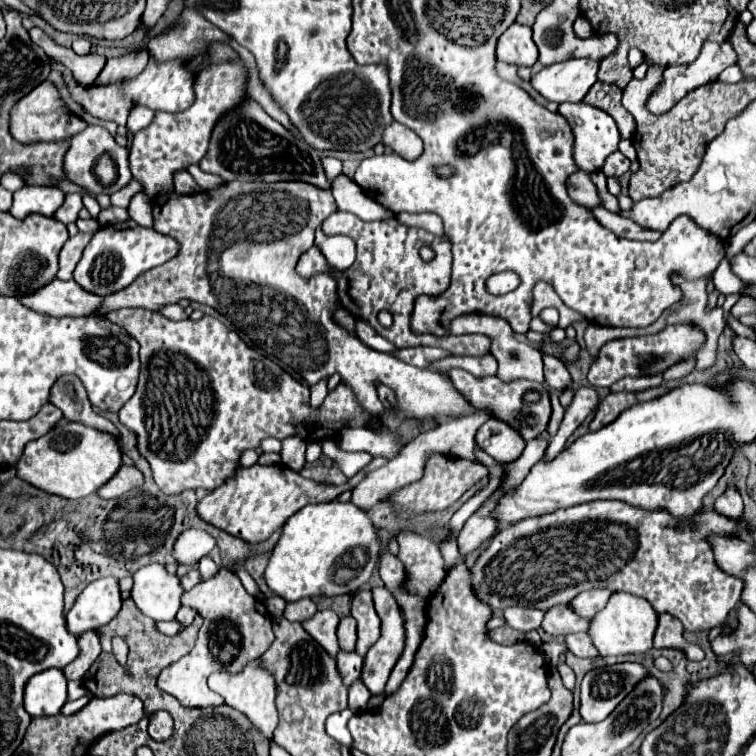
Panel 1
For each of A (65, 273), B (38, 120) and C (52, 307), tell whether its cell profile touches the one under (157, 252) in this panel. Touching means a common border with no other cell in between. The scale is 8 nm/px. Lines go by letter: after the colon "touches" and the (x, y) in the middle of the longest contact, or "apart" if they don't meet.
A: touches (82, 253)
B: apart
C: touches (85, 289)

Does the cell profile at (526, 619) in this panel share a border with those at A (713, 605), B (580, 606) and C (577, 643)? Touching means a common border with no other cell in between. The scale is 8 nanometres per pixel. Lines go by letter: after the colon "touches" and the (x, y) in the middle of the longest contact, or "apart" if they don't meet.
A: touches (522, 606)
B: apart
C: apart

